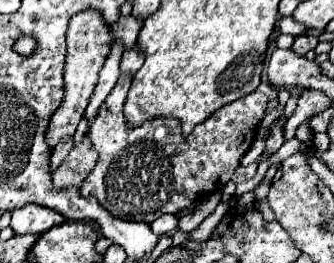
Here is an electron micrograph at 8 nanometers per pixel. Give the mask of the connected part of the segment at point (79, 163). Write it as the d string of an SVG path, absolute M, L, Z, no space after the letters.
M88 132L84 134L82 142L76 144L64 162L58 166L58 170L52 174L54 178L54 188L70 188L70 186L80 186L84 178L92 172L96 166L96 150L92 150L92 142L88 138Z

